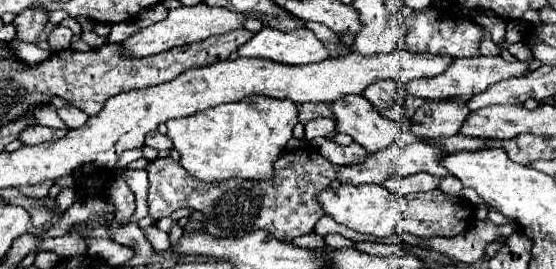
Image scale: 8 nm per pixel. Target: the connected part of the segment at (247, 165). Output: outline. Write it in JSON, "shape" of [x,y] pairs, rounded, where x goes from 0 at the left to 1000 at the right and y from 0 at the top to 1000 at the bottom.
{"shape":[[[446,357],[432,379],[396,387],[378,409],[353,416],[335,439],[302,446],[302,506],[313,528],[313,550],[327,572],[324,610],[360,669],[406,669],[406,662],[442,662],[442,669],[482,669],[493,654],[493,602],[525,513],[525,483],[536,461],[532,387],[522,372],[478,364],[478,357]]]}

